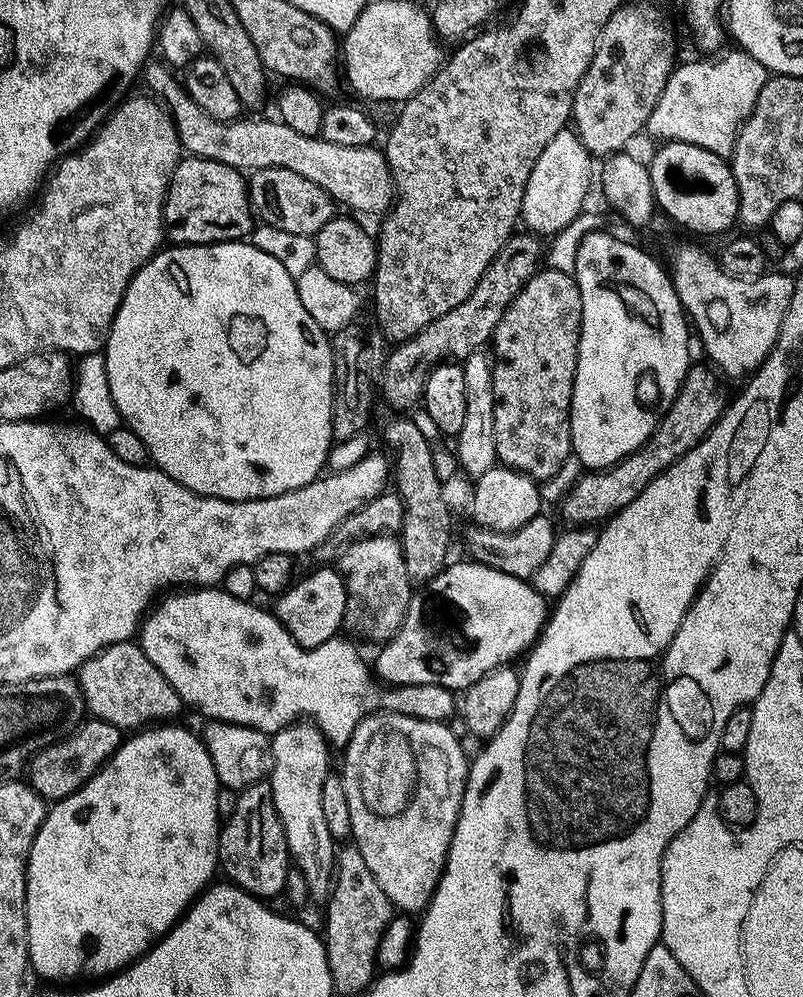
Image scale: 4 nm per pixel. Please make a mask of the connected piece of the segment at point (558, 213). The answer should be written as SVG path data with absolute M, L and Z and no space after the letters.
M573 129L558 131L538 156L527 179L520 207L521 221L531 233L553 236L568 226L583 211L585 200L594 182L594 158L589 154Z

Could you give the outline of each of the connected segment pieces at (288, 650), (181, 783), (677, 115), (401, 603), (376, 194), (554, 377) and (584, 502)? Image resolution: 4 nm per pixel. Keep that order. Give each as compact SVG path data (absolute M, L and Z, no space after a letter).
M192 586L168 595L143 617L138 629L138 643L146 658L150 658L150 662L154 662L158 670L162 670L162 678L166 678L170 686L174 686L181 701L187 707L189 704L190 707L197 708L209 721L222 720L275 734L289 724L307 718L320 729L329 745L344 746L367 716L381 710L412 714L419 709L416 708L419 704L440 704L438 716L441 721L451 721L451 716L457 715L458 700L457 697L452 697L455 696L453 689L437 684L381 687L374 679L369 661L367 664L360 657L359 650L350 641L333 638L307 648L294 642L286 626L282 626L282 622L269 609L267 612L266 609L259 608L256 602L234 598L226 594L223 587Z
M152 726L129 735L113 753L110 762L93 773L76 792L65 797L64 800L55 801L50 811L40 821L40 829L28 855L28 881L26 882L28 963L33 973L36 971L38 975L45 976L48 980L76 980L79 976L107 978L144 955L188 911L193 899L213 883L212 875L218 872L216 845L218 825L222 820L222 811L218 806L218 792L222 785L201 737L188 728L168 727L172 726Z
M743 50L735 51L725 51L715 58L700 58L704 60L696 60L693 64L681 63L673 67L670 78L648 119L647 135L652 135L656 142L681 140L687 144L702 146L719 156L731 157L732 147L736 145L736 134L740 131L741 124L754 110L762 86L766 86L770 79L768 68L762 66L758 58Z
M392 534L379 536L362 536L347 545L348 549L340 556L338 571L346 586L346 614L344 622L347 631L357 632L364 640L380 640L387 642L395 636L400 629L400 623L406 618L408 608L414 599L414 581L408 576L406 562L404 561L404 547L399 539Z
M149 63L142 73L142 80L148 83L147 91L159 98L164 107L172 113L176 121L176 129L180 135L180 143L185 153L210 158L216 162L226 162L241 170L258 168L285 168L294 170L294 174L302 174L302 178L310 178L326 194L330 194L337 205L344 204L353 213L377 212L383 214L392 207L394 185L392 175L383 151L379 147L338 146L334 142L326 142L320 136L298 134L298 130L290 130L290 126L281 124L279 119L272 120L215 120L188 97L183 83L174 77L173 69L163 63Z
M545 267L543 270L535 272L522 286L522 290L510 302L506 314L502 314L502 322L498 322L496 333L492 335L491 347L496 347L494 351L495 363L492 366L492 385L494 386L494 442L496 443L496 459L501 465L512 468L515 471L524 472L537 482L548 480L551 476L556 476L560 472L560 467L567 462L568 456L573 455L572 435L570 434L570 414L572 413L572 387L574 386L574 374L576 373L576 363L578 362L578 350L580 349L580 323L582 322L582 294L576 285L575 275L568 275L556 269Z
M693 363L689 367L688 373L684 375L684 381L680 383L680 389L674 398L674 402L664 411L663 418L641 448L634 449L632 453L622 457L619 462L610 468L588 470L583 473L585 476L565 494L564 501L560 504L561 514L570 521L567 523L574 526L586 526L596 524L598 520L600 520L599 522L607 521L616 513L622 511L627 504L634 502L634 498L638 498L638 494L642 494L642 490L646 490L646 486L654 477L662 474L671 464L678 462L678 458L682 458L691 448L698 446L698 442L704 440L708 431L720 421L726 407L726 399L724 400L723 394L716 392L716 380L712 377L713 369L707 363L704 364Z

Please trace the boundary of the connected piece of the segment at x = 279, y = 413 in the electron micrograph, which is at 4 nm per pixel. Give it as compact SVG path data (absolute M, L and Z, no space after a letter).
M229 242L229 243L227 243L227 244L182 244L182 245L179 245L179 246L168 246L168 247L165 247L165 248L164 248L164 249L163 249L163 250L161 250L161 251L159 251L159 252L157 252L157 253L156 253L156 255L155 255L155 256L153 256L153 257L152 257L152 259L150 259L150 260L148 260L148 261L147 261L147 262L146 262L146 263L144 263L144 265L142 265L142 266L141 266L141 268L139 268L139 269L138 269L138 271L136 271L136 273L135 273L135 274L134 274L134 278L133 278L133 279L132 279L132 280L131 280L131 281L130 281L130 282L129 282L129 283L128 283L128 289L127 289L127 290L126 290L126 294L125 294L125 295L124 295L124 297L123 297L123 298L122 298L122 302L121 302L121 303L120 303L120 305L119 305L119 306L118 306L118 314L117 314L117 315L116 315L116 317L115 317L115 318L114 318L114 322L113 322L113 323L112 323L112 326L111 326L111 328L109 328L109 330L108 330L108 342L107 342L107 344L105 344L105 345L104 345L104 347L103 347L103 349L102 349L102 355L103 355L103 358L104 358L104 361L105 361L105 362L106 362L106 378L107 378L107 379L108 379L108 381L109 381L109 382L110 382L110 394L111 394L111 395L112 395L112 397L113 397L113 398L114 398L114 406L118 406L118 410L119 410L119 411L120 411L120 418L121 418L121 421L123 421L123 423L124 423L124 424L125 424L125 425L126 425L126 426L127 426L127 428L129 428L129 429L130 429L130 430L134 430L134 434L138 434L138 438L142 438L142 442L146 442L146 450L147 450L147 451L148 451L148 454L149 454L149 457L150 457L150 460L151 460L151 463L152 463L152 464L153 464L153 465L155 465L155 467L157 467L157 468L159 468L159 469L160 469L160 471L161 471L161 472L165 472L165 473L166 473L166 475L167 475L167 476L169 476L169 477L170 477L170 478L174 478L174 482L178 482L178 483L179 483L179 484L181 484L181 485L182 485L182 486L186 486L186 487L187 487L187 488L189 488L189 489L190 489L190 491L191 491L191 492L196 492L196 493L198 493L198 495L199 495L199 496L217 496L217 497L218 497L218 498L222 498L222 499L223 499L223 500L261 500L261 499L262 499L262 498L266 498L266 497L267 497L267 496L277 496L277 495L278 495L278 494L286 494L286 493L287 493L287 492L289 492L289 491L290 491L290 490L298 490L298 489L299 489L299 488L301 488L301 487L302 487L302 486L306 486L306 485L307 485L307 484L308 484L308 483L310 483L310 482L311 482L311 480L314 480L314 479L317 479L317 477L319 477L319 476L320 476L320 475L321 475L321 473L323 473L323 472L324 472L324 471L325 471L325 468L324 468L324 463L326 463L326 462L327 462L327 460L328 460L328 451L330 451L330 450L331 450L331 448L332 448L332 447L334 447L334 441L333 441L333 439L332 439L332 394L333 394L333 391L334 391L334 377L333 377L333 374L332 374L332 346L331 346L331 343L330 343L330 336L329 336L329 333L326 333L326 332L324 332L324 331L323 331L323 330L322 330L322 326L318 326L318 322L314 322L314 318L310 318L310 314L306 314L306 306L302 306L302 298L298 298L298 290L297 290L297 289L296 289L296 281L295 281L295 279L294 279L294 277L293 277L293 276L291 276L291 275L290 275L290 273L289 273L289 272L288 272L288 271L287 271L287 270L286 270L286 266L282 266L282 262L278 262L278 258L270 258L270 254L266 254L266 253L265 253L265 252L263 252L263 251L262 251L262 250L258 250L258 249L257 249L257 248L255 248L255 246L253 246L253 244L251 244L251 242Z

